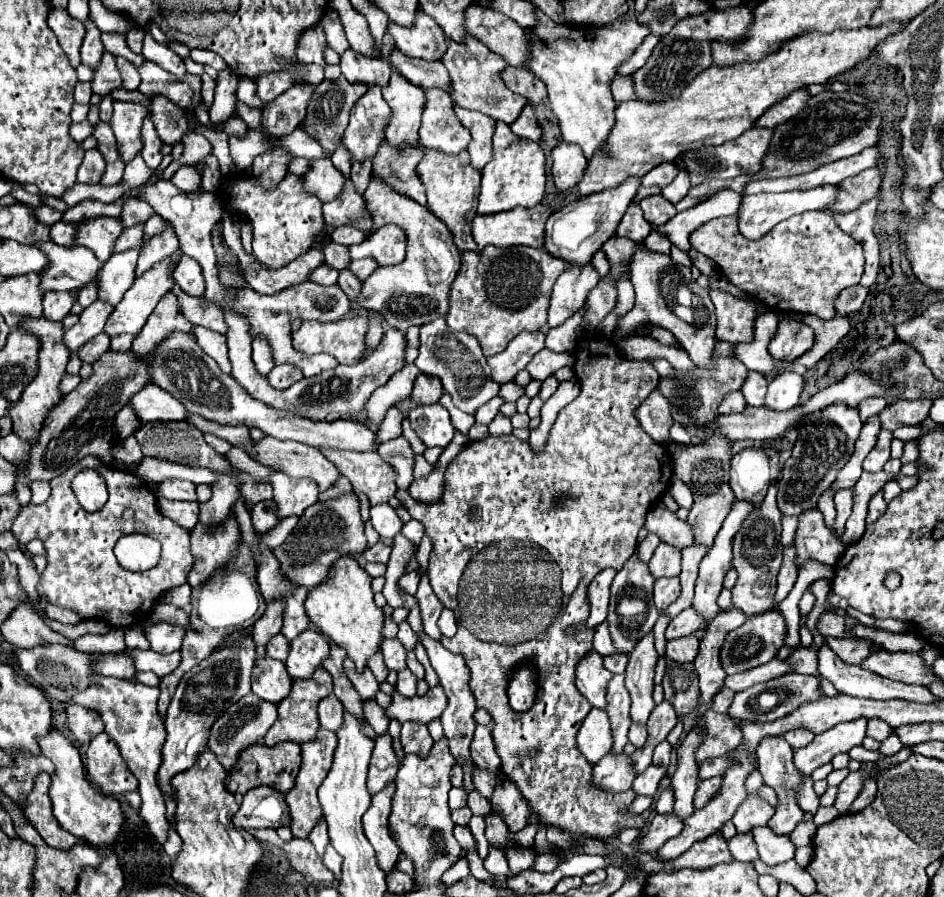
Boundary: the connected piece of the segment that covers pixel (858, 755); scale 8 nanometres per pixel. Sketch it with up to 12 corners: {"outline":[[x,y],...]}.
{"outline":[[855,746],[848,752],[850,759],[877,762],[885,758],[879,750]]}

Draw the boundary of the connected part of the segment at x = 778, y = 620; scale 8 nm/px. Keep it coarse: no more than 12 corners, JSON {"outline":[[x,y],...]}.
{"outline":[[771,610],[727,634],[721,664],[745,672],[775,658],[785,620]]}

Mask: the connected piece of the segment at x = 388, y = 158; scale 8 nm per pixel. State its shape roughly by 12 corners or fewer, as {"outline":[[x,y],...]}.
{"outline":[[383,140],[373,174],[393,190],[427,204],[417,174],[421,144],[393,148]]}

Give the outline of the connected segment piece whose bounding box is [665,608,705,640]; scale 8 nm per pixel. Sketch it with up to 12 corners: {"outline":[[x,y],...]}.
{"outline":[[695,608],[683,610],[667,626],[665,638],[695,634],[703,618]]}

